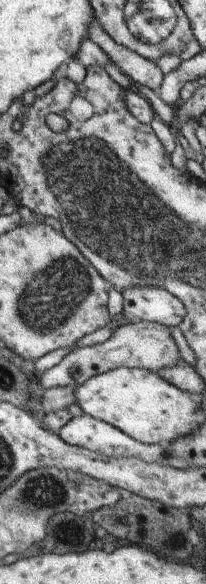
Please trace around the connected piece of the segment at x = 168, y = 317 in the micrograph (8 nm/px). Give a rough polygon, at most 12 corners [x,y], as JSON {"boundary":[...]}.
{"boundary":[[158,286],[120,290],[122,314],[176,326],[184,306]]}

